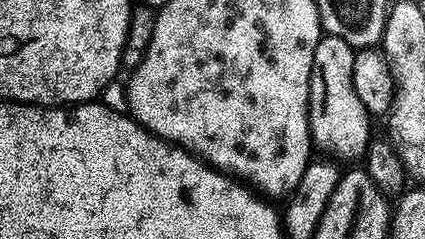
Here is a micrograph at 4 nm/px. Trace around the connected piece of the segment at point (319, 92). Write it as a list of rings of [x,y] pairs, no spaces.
[[[331,35],[321,36],[318,47],[314,47],[314,63],[310,75],[310,95],[308,96],[308,130],[312,132],[312,140],[317,146],[322,145],[326,149],[333,149],[334,152],[344,157],[363,158],[367,151],[370,140],[368,133],[368,120],[370,114],[368,108],[358,99],[354,91],[354,59],[357,50],[353,49],[346,39]]]

